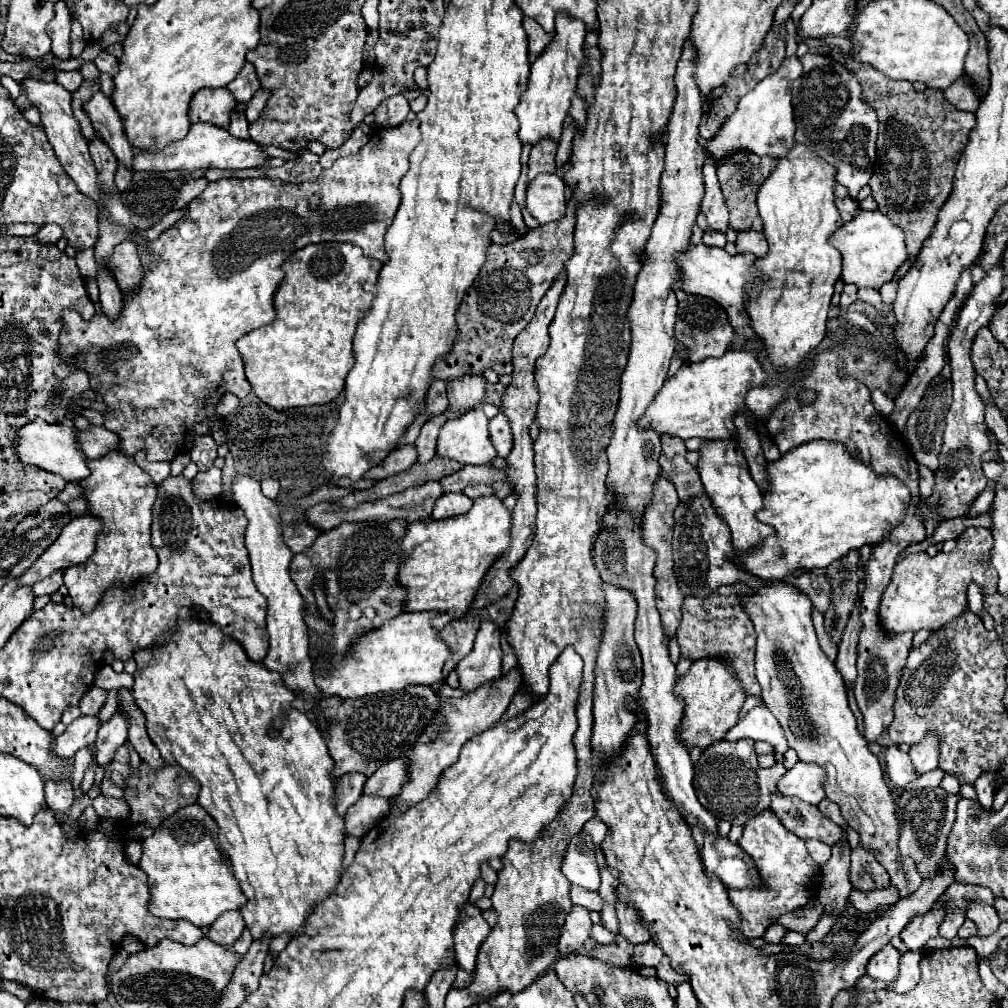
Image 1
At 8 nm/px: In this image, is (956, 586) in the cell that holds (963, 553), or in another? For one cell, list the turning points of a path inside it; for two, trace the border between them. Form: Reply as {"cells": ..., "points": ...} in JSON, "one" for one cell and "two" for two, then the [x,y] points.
{"cells":"one","points":[[951,568]]}

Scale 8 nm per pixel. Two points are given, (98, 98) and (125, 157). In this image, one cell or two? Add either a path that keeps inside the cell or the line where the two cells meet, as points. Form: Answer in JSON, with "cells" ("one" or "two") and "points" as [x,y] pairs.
{"cells":"one","points":[[119,146]]}

